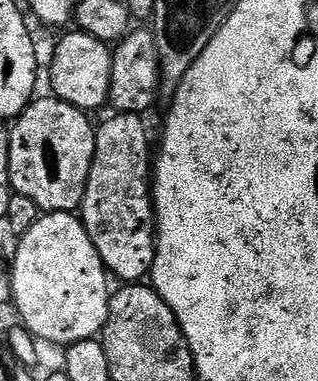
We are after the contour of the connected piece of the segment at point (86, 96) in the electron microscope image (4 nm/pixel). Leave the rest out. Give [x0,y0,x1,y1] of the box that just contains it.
[50,30,112,114]

